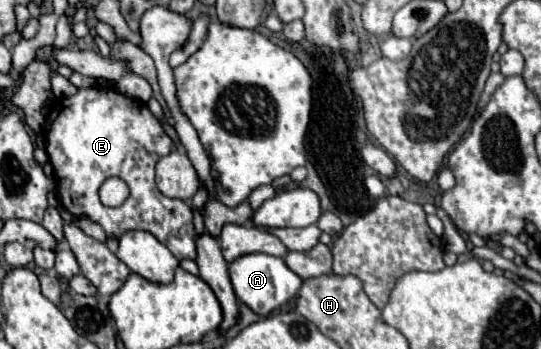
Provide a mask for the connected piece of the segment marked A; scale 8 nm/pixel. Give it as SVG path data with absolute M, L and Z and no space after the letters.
M245 254L237 258L229 264L229 276L239 302L247 304L259 316L267 316L271 314L271 310L287 304L297 296L303 284L303 280L285 264L283 258L269 254Z

